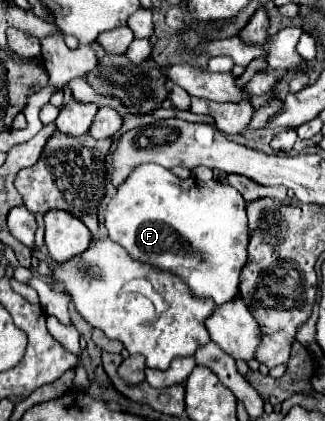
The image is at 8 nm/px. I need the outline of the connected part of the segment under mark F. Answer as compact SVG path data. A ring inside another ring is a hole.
M153 163L139 165L119 185L115 197L109 201L103 215L103 225L109 233L109 239L125 247L133 259L181 275L197 297L209 297L217 305L221 305L225 301L231 301L239 293L237 285L239 285L241 269L247 263L249 235L247 235L245 199L231 185L221 183L217 179L205 183L199 181L191 183L191 177L179 179L161 165L153 165ZM235 249L237 249L237 269L229 267L233 265Z

